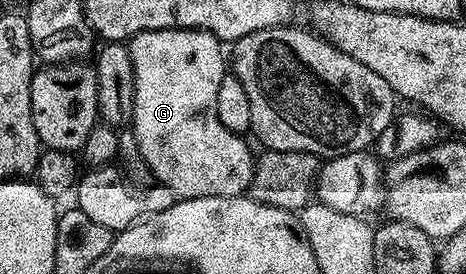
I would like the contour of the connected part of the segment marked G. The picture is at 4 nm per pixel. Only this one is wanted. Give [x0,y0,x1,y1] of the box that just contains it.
[130,27,256,199]

